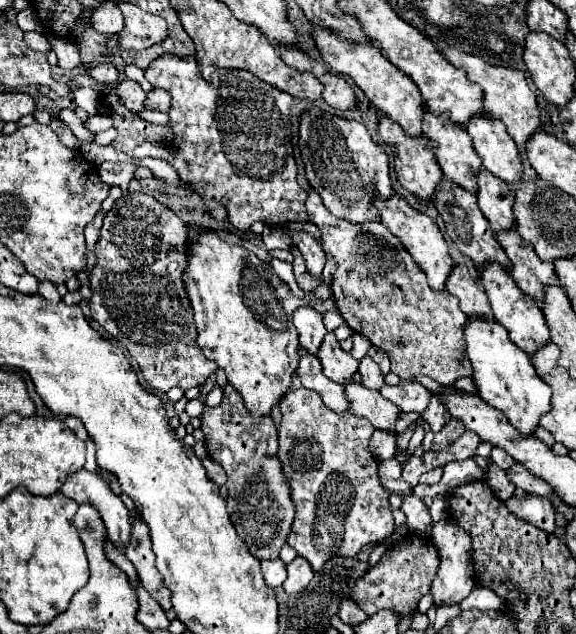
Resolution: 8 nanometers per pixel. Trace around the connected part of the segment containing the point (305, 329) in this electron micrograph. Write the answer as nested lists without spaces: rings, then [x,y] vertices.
[[[301,306],[295,310],[293,324],[299,332],[299,344],[309,354],[317,354],[317,346],[321,344],[323,336],[327,334],[325,324],[323,324],[323,316],[311,306]]]

